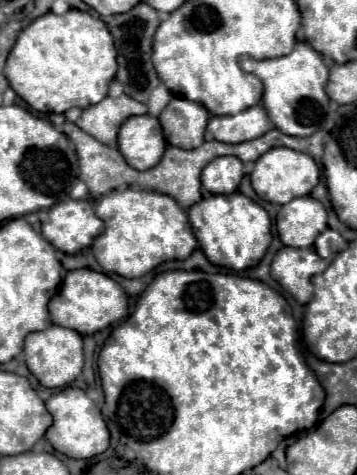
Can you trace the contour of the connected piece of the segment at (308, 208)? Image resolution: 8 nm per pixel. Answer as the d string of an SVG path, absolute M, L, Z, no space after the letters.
M312 196L294 198L284 204L276 216L276 230L286 246L308 248L316 236L328 228L326 208Z

